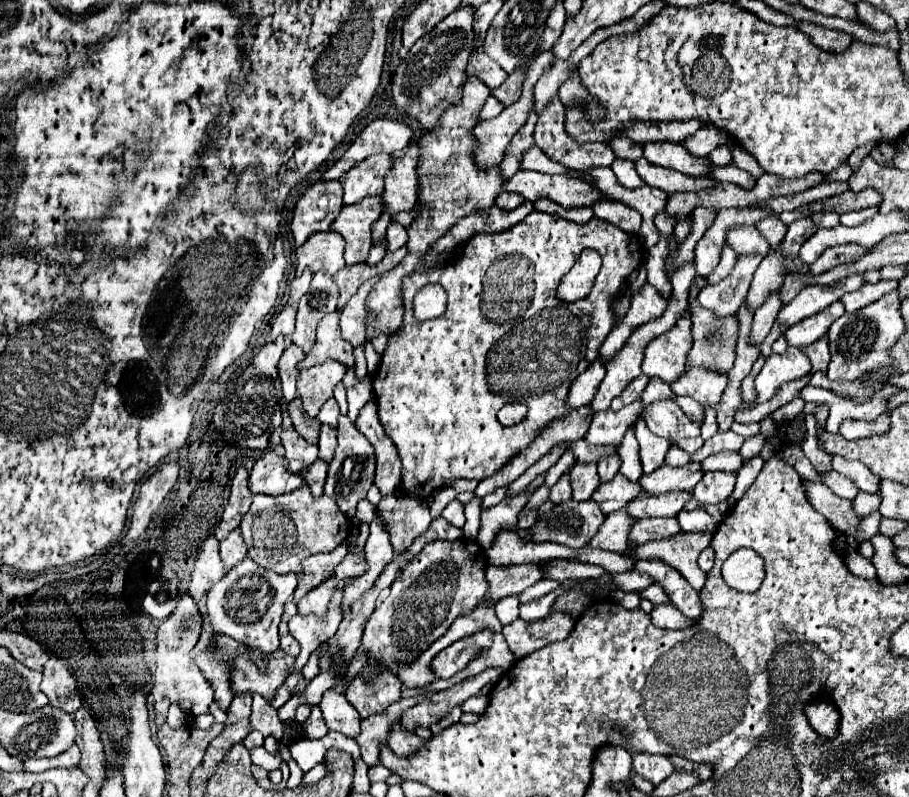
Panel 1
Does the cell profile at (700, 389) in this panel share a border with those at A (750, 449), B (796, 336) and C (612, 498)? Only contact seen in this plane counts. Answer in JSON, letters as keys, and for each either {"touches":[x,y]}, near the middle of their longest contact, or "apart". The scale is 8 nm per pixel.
{"A":"apart","B":"apart","C":"apart"}

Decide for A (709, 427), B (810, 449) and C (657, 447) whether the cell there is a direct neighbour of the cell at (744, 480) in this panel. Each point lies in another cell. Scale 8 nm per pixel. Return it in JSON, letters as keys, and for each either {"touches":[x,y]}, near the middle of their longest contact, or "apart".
{"A":"apart","B":"apart","C":"apart"}

